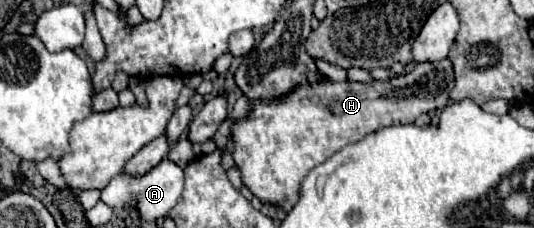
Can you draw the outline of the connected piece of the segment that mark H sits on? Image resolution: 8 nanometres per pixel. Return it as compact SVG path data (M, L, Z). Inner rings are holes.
M445 58L439 62L417 64L409 74L395 76L387 82L361 84L361 82L331 82L325 78L325 82L321 84L309 84L309 86L295 88L295 92L291 92L291 96L285 96L281 102L255 100L253 102L255 116L251 116L251 120L241 120L239 124L233 124L231 128L233 142L235 142L233 158L241 170L243 184L261 202L279 204L285 212L289 212L299 198L303 176L307 176L311 168L323 164L335 152L339 152L347 144L363 140L371 132L377 132L391 124L413 124L419 114L447 106L449 92L453 90L453 86L455 86L453 64Z

